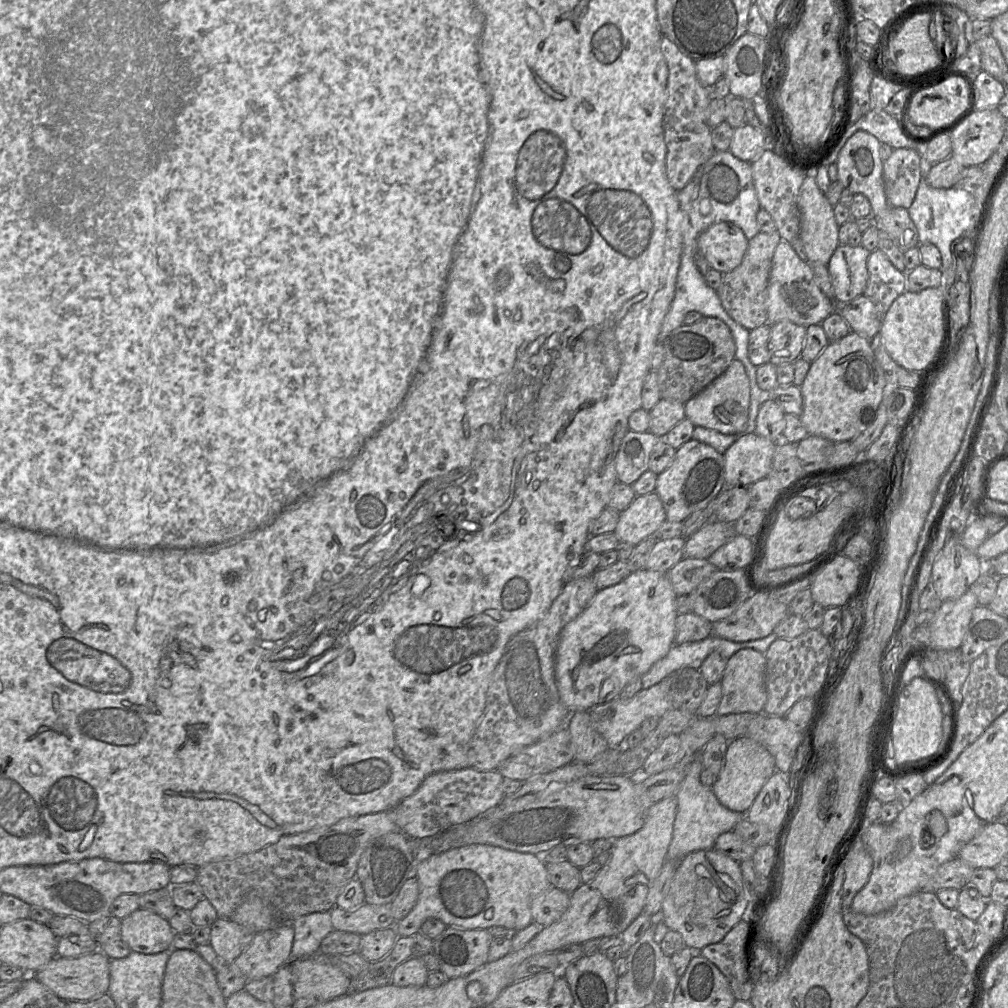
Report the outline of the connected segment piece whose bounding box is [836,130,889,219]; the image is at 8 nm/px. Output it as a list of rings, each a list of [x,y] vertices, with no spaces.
[[[860,130],[854,133],[841,149],[837,164],[838,180],[853,194],[862,194],[870,202],[872,218],[882,216],[889,207],[883,178],[883,160],[880,156],[881,142],[872,134]]]

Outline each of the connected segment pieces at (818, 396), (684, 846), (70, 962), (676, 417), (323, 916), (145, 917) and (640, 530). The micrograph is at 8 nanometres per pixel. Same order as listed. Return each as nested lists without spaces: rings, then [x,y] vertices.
[[[851,331],[831,341],[811,362],[801,385],[803,411],[800,420],[808,435],[816,435],[833,443],[852,441],[876,419],[883,400],[885,376],[869,339]]]
[[[699,755],[693,757],[687,766],[685,777],[675,793],[677,812],[667,859],[681,861],[691,852],[712,849],[719,835],[732,831],[735,825],[745,818],[746,813],[727,809],[719,802],[712,788],[701,783],[700,774],[703,769]]]
[[[98,949],[79,957],[55,957],[33,975],[65,1002],[89,1001],[107,994],[110,985],[110,959]]]
[[[660,399],[649,414],[649,432],[660,439],[664,439],[674,426],[686,418],[684,404],[668,399]]]
[[[330,911],[301,916],[291,924],[295,931],[291,960],[308,958],[318,953],[322,940],[334,930]]]
[[[139,908],[121,919],[120,938],[132,952],[157,954],[172,950],[174,935],[169,921],[151,910]]]
[[[655,491],[634,498],[632,503],[619,514],[613,533],[620,544],[637,545],[651,537],[666,520],[666,513]]]

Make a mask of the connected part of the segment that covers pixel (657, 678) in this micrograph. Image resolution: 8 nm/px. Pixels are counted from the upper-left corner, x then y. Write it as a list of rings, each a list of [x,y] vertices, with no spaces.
[[[774,632],[764,638],[745,642],[734,642],[711,634],[699,641],[674,643],[666,656],[654,663],[649,671],[641,677],[642,688],[647,689],[657,684],[680,668],[699,669],[704,659],[713,651],[718,652],[726,660],[744,648],[752,648],[765,654],[776,639],[777,636]]]

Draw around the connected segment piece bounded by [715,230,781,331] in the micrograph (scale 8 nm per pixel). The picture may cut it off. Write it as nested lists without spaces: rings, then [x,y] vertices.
[[[777,230],[773,232],[760,231],[753,238],[749,239],[748,248],[741,264],[732,271],[722,273],[721,284],[715,290],[728,315],[747,330],[751,331],[767,323],[769,274],[774,251],[780,241],[781,237]]]

